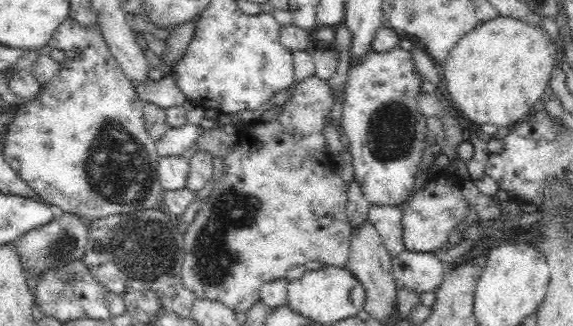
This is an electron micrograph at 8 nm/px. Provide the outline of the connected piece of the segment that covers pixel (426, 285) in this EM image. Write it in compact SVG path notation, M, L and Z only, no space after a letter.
M403 250L392 257L392 276L397 289L403 286L417 293L434 291L443 281L443 263L434 252Z

